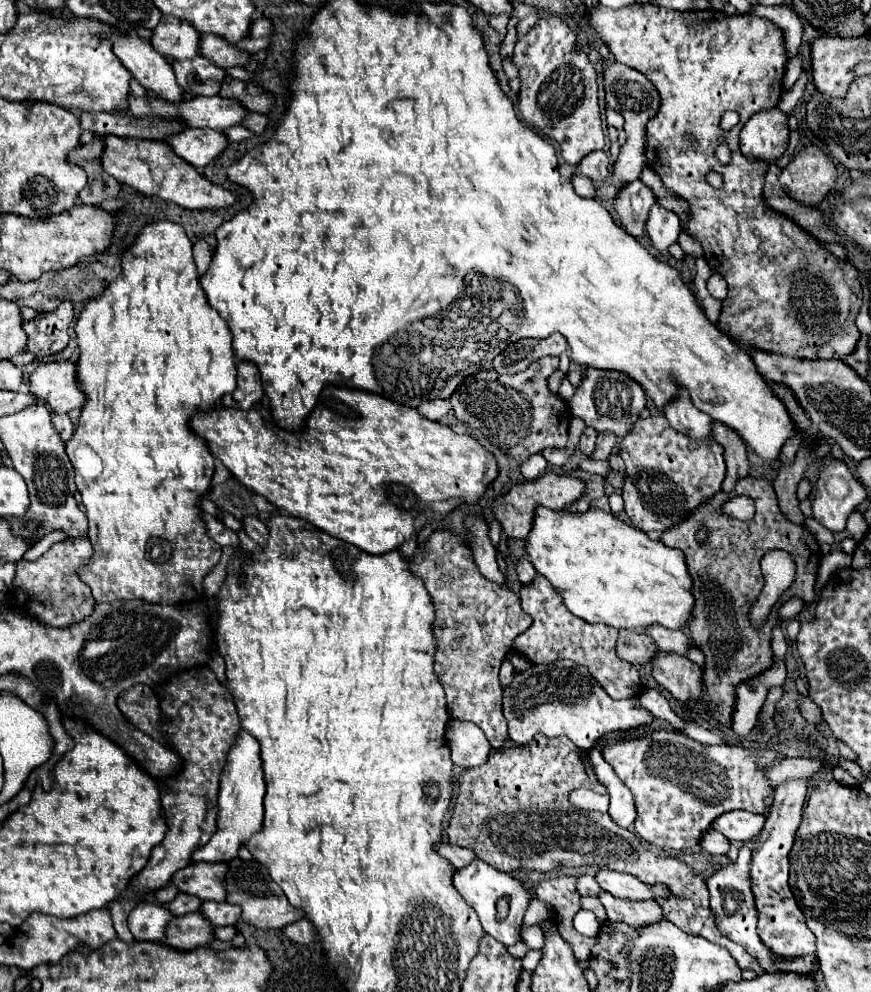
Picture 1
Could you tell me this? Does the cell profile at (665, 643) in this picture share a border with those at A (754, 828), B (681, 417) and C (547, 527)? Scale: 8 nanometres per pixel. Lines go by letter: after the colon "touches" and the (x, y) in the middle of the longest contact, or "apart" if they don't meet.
A: apart
B: apart
C: touches (662, 627)

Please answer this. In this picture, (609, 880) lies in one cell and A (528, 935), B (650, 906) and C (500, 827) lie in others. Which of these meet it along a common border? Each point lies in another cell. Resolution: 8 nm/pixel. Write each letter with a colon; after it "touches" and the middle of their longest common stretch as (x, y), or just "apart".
A: apart
B: touches (627, 899)
C: touches (642, 880)

